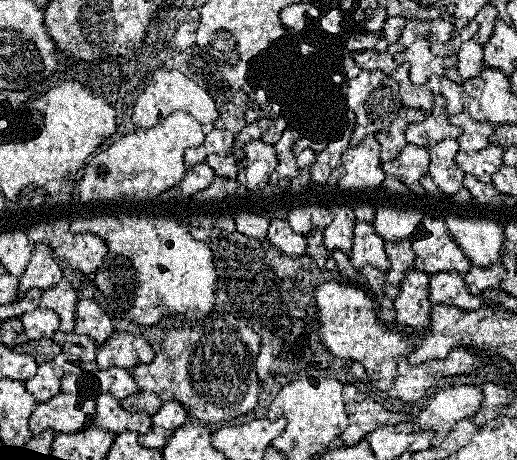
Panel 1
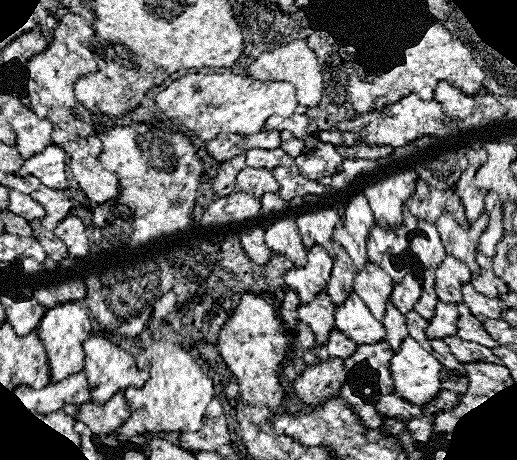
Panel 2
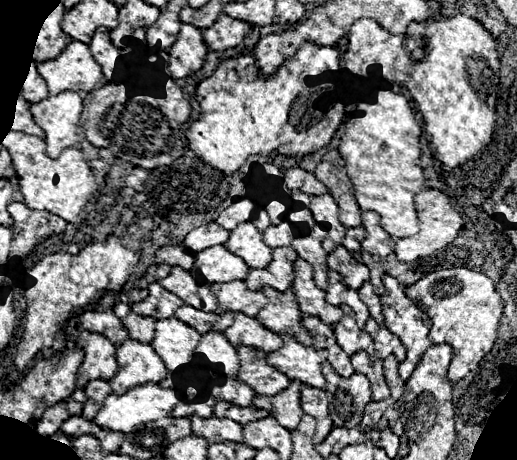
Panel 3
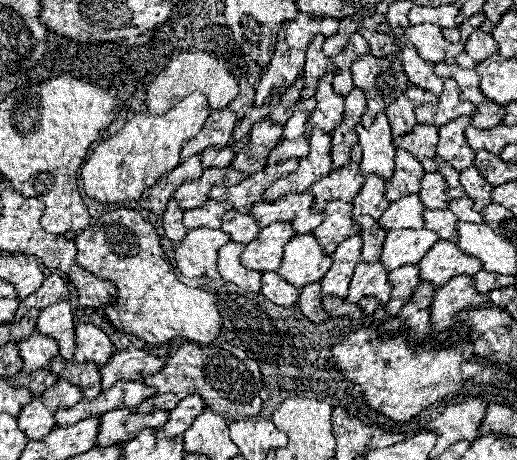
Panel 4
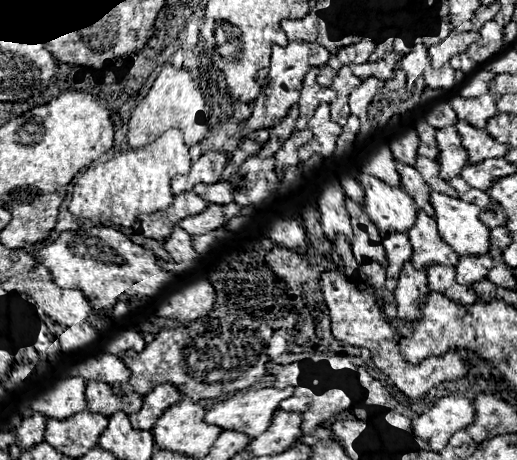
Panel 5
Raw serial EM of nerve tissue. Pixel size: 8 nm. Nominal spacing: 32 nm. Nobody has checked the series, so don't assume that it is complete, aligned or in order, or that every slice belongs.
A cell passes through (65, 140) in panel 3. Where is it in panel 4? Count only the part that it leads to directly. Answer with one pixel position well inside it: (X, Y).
(252, 441)

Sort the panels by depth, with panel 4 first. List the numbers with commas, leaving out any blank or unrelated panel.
4, 3, 1, 2, 5

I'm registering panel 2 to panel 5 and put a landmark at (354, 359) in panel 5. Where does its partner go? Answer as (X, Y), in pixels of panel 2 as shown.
(218, 384)

